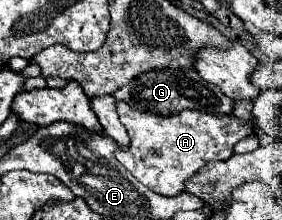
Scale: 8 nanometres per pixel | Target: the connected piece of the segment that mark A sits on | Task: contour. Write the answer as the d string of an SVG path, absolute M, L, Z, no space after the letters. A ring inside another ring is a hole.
M117 103L117 111L131 137L131 149L119 151L117 161L135 179L159 195L181 193L185 189L185 179L189 179L199 167L209 161L229 159L233 155L233 145L253 133L253 127L237 117L217 117L199 111L181 111L181 115L161 117L133 111L125 103Z

